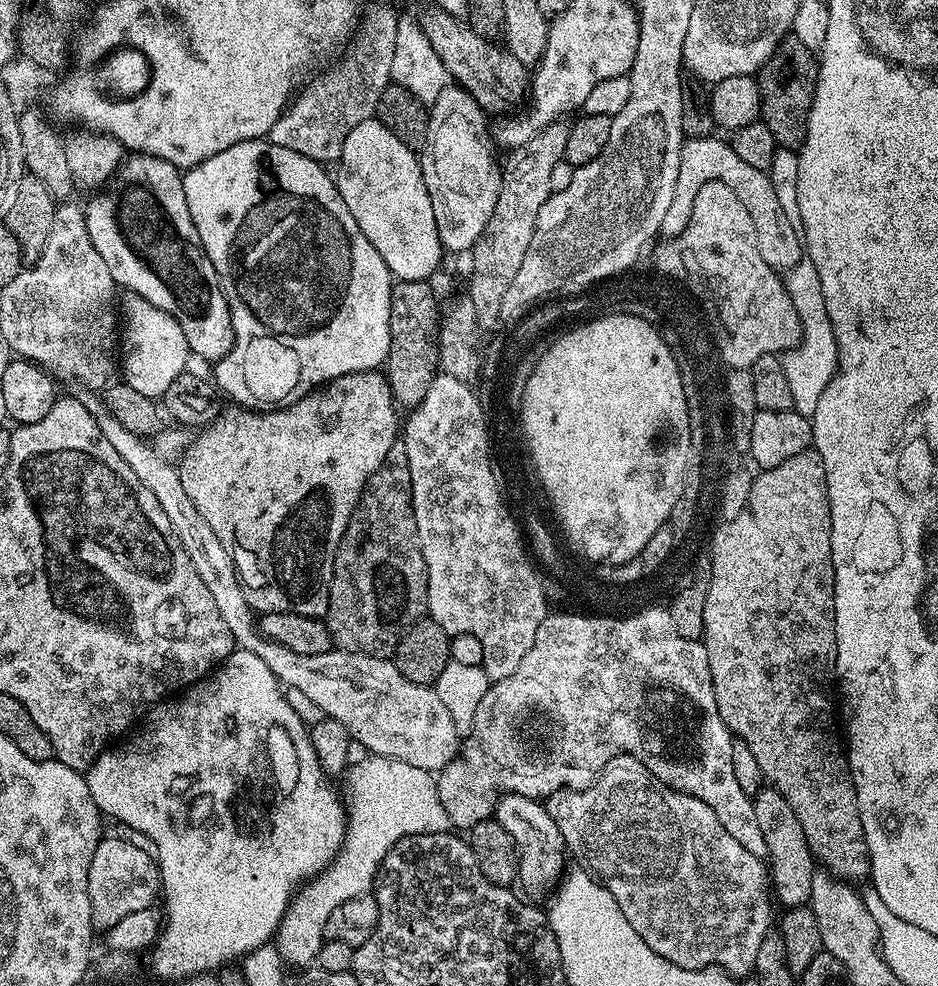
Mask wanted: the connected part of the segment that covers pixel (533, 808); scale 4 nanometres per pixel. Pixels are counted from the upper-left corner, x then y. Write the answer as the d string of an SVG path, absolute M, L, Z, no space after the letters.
M505 792L496 801L494 818L503 826L506 834L510 834L510 838L516 844L519 883L524 883L528 888L544 888L552 879L555 881L565 871L564 839L554 818L550 818L547 807L540 800L531 800L530 797L517 792Z

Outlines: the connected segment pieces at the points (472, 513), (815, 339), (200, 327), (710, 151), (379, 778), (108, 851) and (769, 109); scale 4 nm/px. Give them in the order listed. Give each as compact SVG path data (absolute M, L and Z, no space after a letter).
M438 374L430 382L430 390L426 392L426 398L415 409L409 411L407 416L408 421L405 419L402 424L402 439L406 446L406 458L410 458L412 509L414 510L414 522L418 530L418 546L422 546L422 558L426 562L426 574L428 575L427 615L450 638L458 634L473 634L482 642L483 662L481 668L487 674L489 683L493 684L514 674L514 670L522 662L522 654L530 646L534 630L536 630L540 618L542 618L542 594L540 592L526 592L526 588L532 588L534 576L532 576L532 568L528 567L527 560L524 559L524 554L520 548L520 540L517 539L516 528L513 528L512 520L509 519L508 513L501 507L500 499L497 499L496 488L493 485L492 475L489 475L482 406L479 405L479 398L476 396L472 384L462 382L453 376Z
M801 262L787 269L782 281L790 294L794 310L798 310L801 330L796 347L789 348L780 356L782 371L786 374L786 383L790 385L793 409L811 418L818 406L818 398L822 398L822 390L830 386L830 378L834 378L836 373L838 346L834 342L834 330L826 314L826 298L822 298L822 282L818 282L818 270L814 270L812 264Z
M132 154L119 165L114 182L109 183L106 190L97 191L97 196L89 204L85 203L83 209L90 242L94 242L94 250L102 254L102 262L106 262L106 270L110 270L114 282L121 289L146 298L150 306L158 306L158 310L166 310L166 314L173 316L178 326L182 326L182 334L186 334L193 357L201 356L209 362L221 360L234 346L234 326L224 288L200 244L194 218L190 218L181 169L157 156Z
M715 135L706 138L685 139L678 162L678 186L674 186L674 198L666 209L666 218L662 218L659 235L667 238L677 236L690 222L690 210L694 210L694 198L698 198L698 190L706 182L726 182L738 198L742 198L742 206L746 206L746 214L750 214L750 222L754 222L754 234L758 238L758 250L762 252L802 252L802 236L790 215L789 209L778 202L778 194L772 185L768 172L754 170L747 162L742 162L738 154L734 154L731 143L727 139L716 140Z
M361 755L361 760L351 763L344 779L347 788L344 789L345 801L345 830L343 846L339 854L327 867L312 880L301 885L288 904L287 912L279 924L279 930L274 937L274 943L279 956L285 965L309 967L316 959L318 950L325 942L324 930L330 914L352 898L369 895L373 891L374 881L380 864L386 854L402 838L417 836L427 832L447 832L450 825L448 815L444 813L442 802L438 798L436 776L430 772L423 772L417 768L394 766L394 761L385 756Z
M119 835L101 839L94 850L94 858L88 871L88 893L92 923L97 929L106 930L116 922L122 922L126 914L146 910L157 903L160 891L160 869L152 852L138 850L130 842L121 840Z
M789 34L776 47L772 57L761 66L756 76L756 85L760 91L760 119L766 126L770 126L770 134L774 134L781 148L798 150L804 145L817 71L817 53L806 50L806 46L802 46L796 36Z

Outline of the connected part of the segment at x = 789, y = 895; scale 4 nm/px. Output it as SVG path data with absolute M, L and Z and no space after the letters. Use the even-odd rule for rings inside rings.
M771 786L761 788L752 805L758 818L758 827L762 829L762 838L766 838L766 867L770 873L770 888L775 899L780 899L785 909L807 905L812 898L814 857L806 842L802 822L798 822L798 814L794 814L790 802L786 802L786 798L782 798L782 794L778 794L778 790Z

